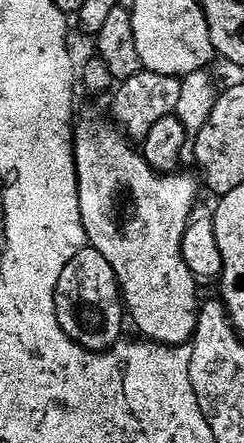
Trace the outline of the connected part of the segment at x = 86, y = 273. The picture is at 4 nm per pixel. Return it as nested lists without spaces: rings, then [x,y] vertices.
[[[82,246],[76,252],[76,256],[72,256],[68,264],[64,264],[64,269],[60,271],[60,280],[56,280],[54,289],[54,311],[60,328],[64,328],[66,335],[85,350],[109,350],[119,341],[122,318],[124,322],[124,303],[120,297],[118,277],[112,272],[112,264],[108,264],[108,260],[104,260],[104,256],[100,256],[100,252],[96,252],[94,246]]]

